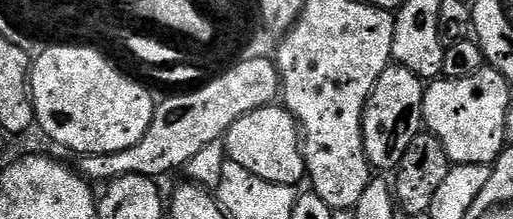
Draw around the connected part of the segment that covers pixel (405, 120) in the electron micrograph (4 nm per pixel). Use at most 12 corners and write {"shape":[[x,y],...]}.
{"shape":[[388,64],[363,111],[372,169],[394,173],[424,131],[425,81]]}

